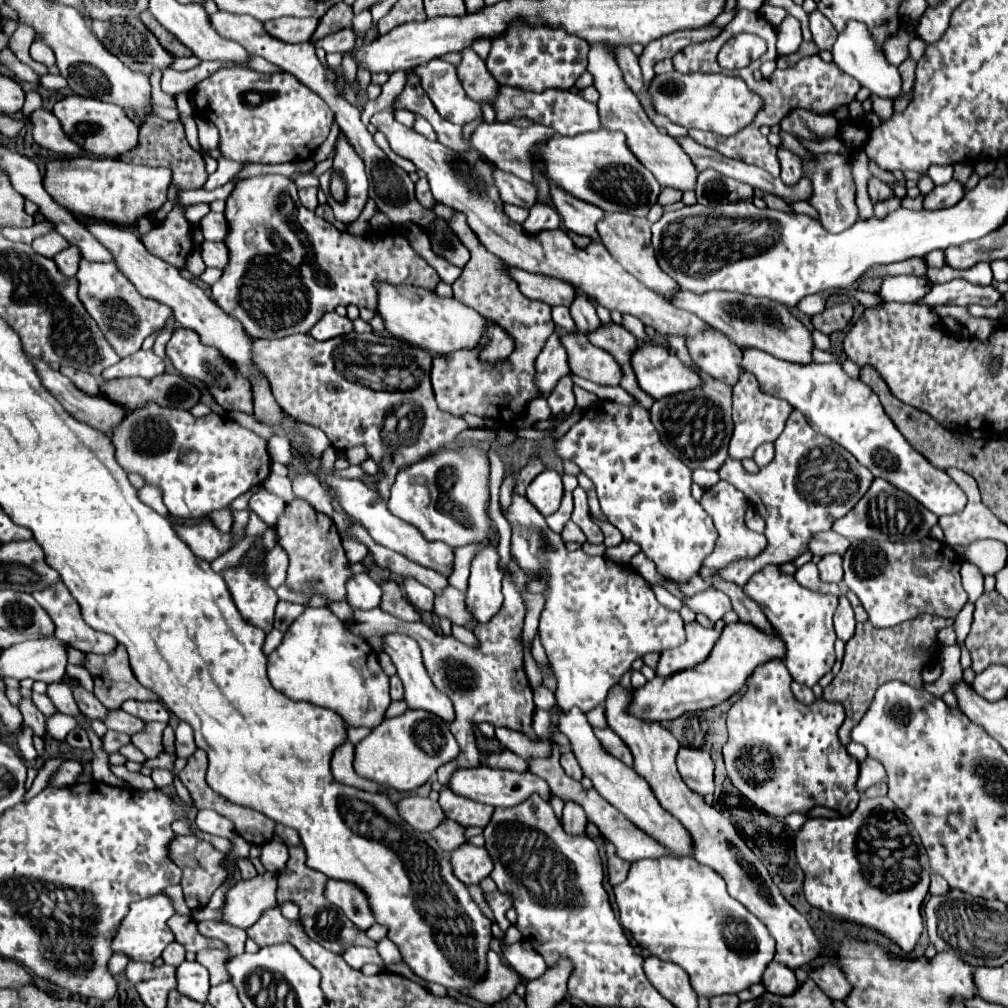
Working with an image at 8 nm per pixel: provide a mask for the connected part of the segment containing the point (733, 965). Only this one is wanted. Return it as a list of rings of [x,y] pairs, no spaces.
[[[664,855],[662,859],[634,861],[628,877],[614,887],[620,923],[630,931],[642,949],[648,949],[654,957],[680,965],[688,975],[694,991],[704,997],[736,995],[746,987],[760,983],[762,973],[774,959],[776,943],[770,933],[740,901],[728,895],[724,879],[710,867],[700,865],[694,857],[674,859]]]

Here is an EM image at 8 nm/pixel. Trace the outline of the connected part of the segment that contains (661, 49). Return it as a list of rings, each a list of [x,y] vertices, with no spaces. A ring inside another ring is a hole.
[[[708,25],[704,29],[676,31],[676,33],[664,35],[662,39],[656,39],[656,41],[648,43],[646,49],[644,49],[644,53],[640,55],[640,67],[642,67],[644,83],[648,83],[654,77],[654,65],[656,65],[656,61],[660,61],[660,59],[672,59],[672,55],[676,55],[684,47],[694,45],[694,43],[702,43],[706,39],[714,39],[714,37],[720,35],[720,31],[722,31],[722,27]]]

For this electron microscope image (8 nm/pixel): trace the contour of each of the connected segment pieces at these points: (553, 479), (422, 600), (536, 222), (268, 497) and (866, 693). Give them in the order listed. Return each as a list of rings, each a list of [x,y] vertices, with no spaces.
[[[542,471],[528,487],[526,491],[526,499],[544,515],[552,515],[554,511],[558,511],[560,501],[562,501],[562,479],[556,471]]]
[[[404,577],[402,579],[402,589],[406,593],[406,599],[416,609],[420,609],[420,611],[434,611],[434,593],[426,585],[418,583],[412,577]]]
[[[536,203],[530,209],[530,217],[522,223],[526,235],[538,235],[546,229],[558,229],[558,225],[560,225],[560,215],[542,203]]]
[[[260,487],[252,497],[250,497],[250,509],[254,513],[258,513],[258,517],[268,525],[268,527],[274,527],[274,523],[278,521],[280,513],[284,511],[284,505],[286,501],[268,493],[264,487]]]
[[[924,613],[912,621],[904,621],[896,627],[888,627],[888,629],[878,629],[870,621],[856,625],[854,637],[846,643],[846,655],[842,659],[842,669],[822,693],[822,697],[826,701],[842,703],[842,707],[846,711],[846,719],[838,731],[838,739],[844,747],[850,743],[852,727],[862,719],[862,715],[866,713],[866,707],[870,705],[876,689],[882,683],[898,679],[912,687],[922,687],[920,671],[930,661],[930,657],[926,655],[926,651],[920,651],[920,649],[930,649],[936,643],[936,633],[942,627],[950,627],[952,623],[954,623],[952,619]]]

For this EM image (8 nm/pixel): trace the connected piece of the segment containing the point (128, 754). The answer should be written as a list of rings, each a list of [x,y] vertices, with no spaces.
[[[126,745],[126,747],[122,747],[120,753],[122,753],[128,761],[136,761],[136,763],[144,763],[144,761],[146,761],[146,757],[142,755],[142,751],[136,749],[134,745]]]

